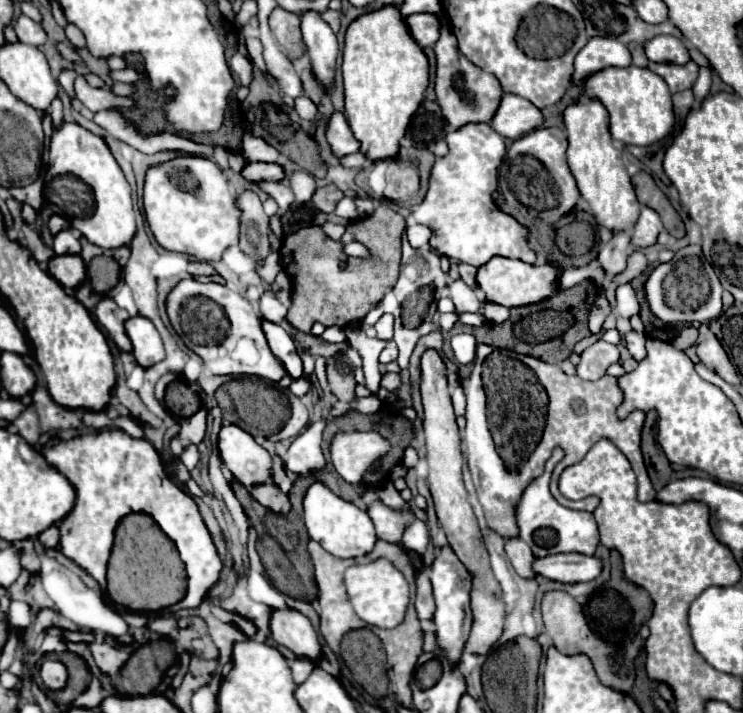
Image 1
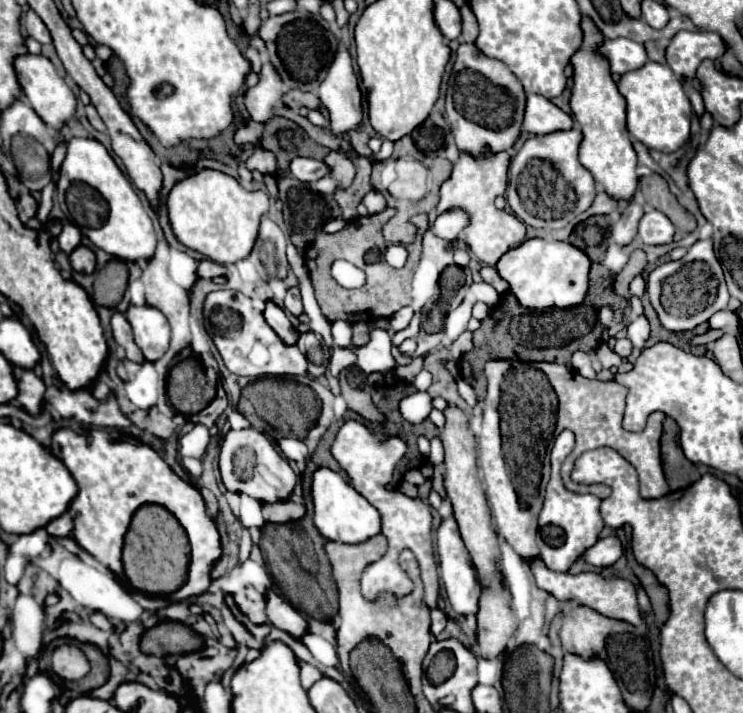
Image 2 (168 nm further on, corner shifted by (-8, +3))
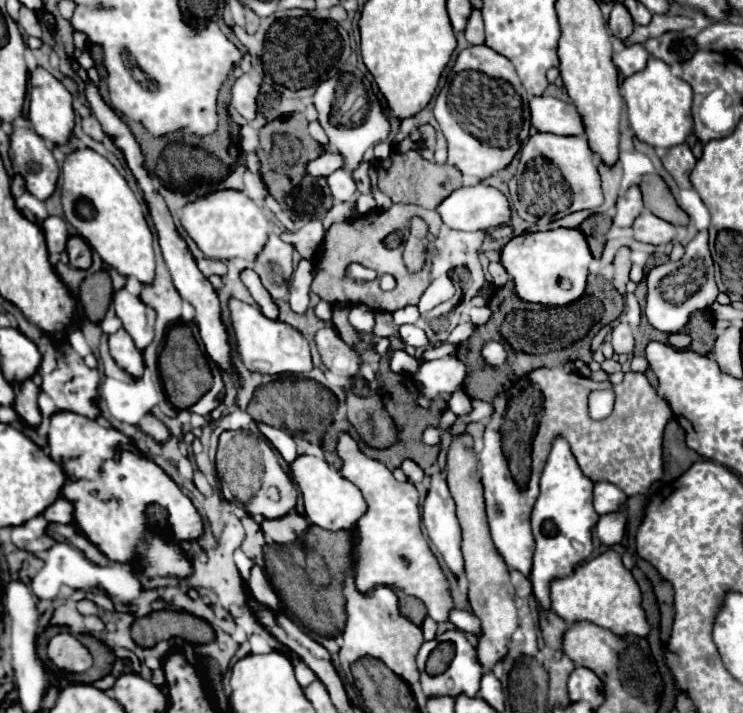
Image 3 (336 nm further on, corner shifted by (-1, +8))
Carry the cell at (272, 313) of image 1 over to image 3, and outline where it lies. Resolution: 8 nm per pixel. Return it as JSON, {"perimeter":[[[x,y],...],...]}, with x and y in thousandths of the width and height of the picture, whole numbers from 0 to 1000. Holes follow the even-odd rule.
{"perimeter":[[[404,365],[393,393],[390,393],[390,410],[388,410],[388,426],[396,438],[406,440],[415,432],[415,410],[417,410],[417,396],[423,390],[423,376],[417,365]]]}

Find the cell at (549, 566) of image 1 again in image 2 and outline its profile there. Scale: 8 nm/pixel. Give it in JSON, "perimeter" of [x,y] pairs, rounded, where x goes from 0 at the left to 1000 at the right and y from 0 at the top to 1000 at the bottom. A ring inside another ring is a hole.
{"perimeter":[[[820,750],[820,753],[806,756],[798,767],[793,767],[785,776],[785,784],[790,790],[795,790],[795,792],[817,795],[817,792],[825,792],[836,778],[838,778],[838,767],[836,767],[833,753],[830,750]]]}

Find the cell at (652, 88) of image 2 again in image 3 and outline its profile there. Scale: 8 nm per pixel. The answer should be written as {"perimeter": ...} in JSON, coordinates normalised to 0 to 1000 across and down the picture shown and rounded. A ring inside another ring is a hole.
{"perimeter":[[[875,81],[864,101],[845,107],[834,123],[843,149],[845,149],[845,168],[848,180],[853,182],[856,194],[886,208],[904,208],[923,196],[926,185],[931,185],[931,123],[913,107],[902,101],[902,93]]]}

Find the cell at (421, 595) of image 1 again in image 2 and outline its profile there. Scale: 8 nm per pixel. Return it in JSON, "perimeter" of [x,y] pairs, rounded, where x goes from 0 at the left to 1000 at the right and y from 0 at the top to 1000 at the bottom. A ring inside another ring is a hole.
{"perimeter":[[[583,854],[580,857],[580,888],[588,893],[596,882],[599,882],[599,874],[602,874],[602,865],[594,854]]]}

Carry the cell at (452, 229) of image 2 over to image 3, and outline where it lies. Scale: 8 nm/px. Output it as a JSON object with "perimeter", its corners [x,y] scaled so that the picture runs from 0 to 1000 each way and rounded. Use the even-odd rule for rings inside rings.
{"perimeter":[[[635,258],[635,261],[622,261],[619,266],[611,266],[590,292],[587,297],[592,300],[595,311],[611,323],[624,323],[624,325],[641,325],[641,323],[662,323],[668,317],[676,317],[686,311],[686,286],[676,269],[668,264],[651,261],[651,258]]]}

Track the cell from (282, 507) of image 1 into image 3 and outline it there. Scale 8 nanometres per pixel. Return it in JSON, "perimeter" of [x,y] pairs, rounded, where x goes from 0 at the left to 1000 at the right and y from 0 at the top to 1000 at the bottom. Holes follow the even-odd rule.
{"perimeter":[[[393,715],[382,727],[366,727],[366,729],[355,727],[350,738],[353,738],[353,746],[361,760],[390,763],[415,741],[415,732],[409,724],[404,724],[398,715]]]}

